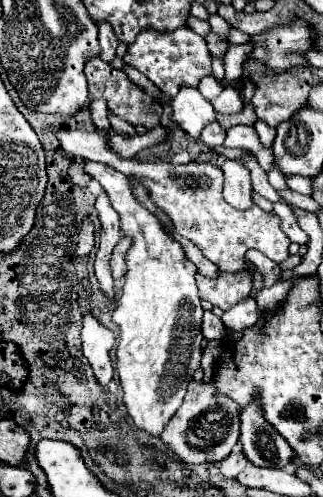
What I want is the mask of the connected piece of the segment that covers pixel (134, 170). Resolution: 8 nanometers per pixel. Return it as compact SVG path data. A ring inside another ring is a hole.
M98 129L88 137L60 137L60 145L66 153L110 165L120 173L124 173L128 179L140 181L146 187L150 199L156 203L156 207L162 209L172 219L176 233L190 239L204 253L204 257L210 259L222 273L246 271L248 275L252 275L254 269L248 269L248 263L244 259L248 249L258 249L276 263L282 263L290 255L288 253L290 239L280 229L280 217L276 213L266 213L260 207L250 207L244 211L230 207L222 197L224 173L218 165L210 161L172 165L166 161L156 163L156 161L120 159L120 155L114 155L114 151L108 151L106 133Z

